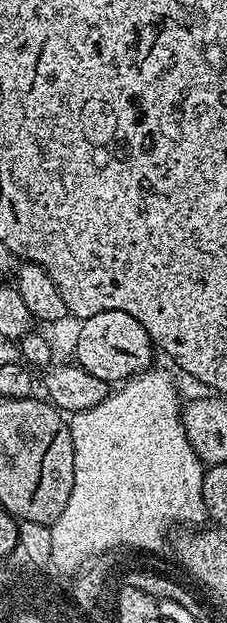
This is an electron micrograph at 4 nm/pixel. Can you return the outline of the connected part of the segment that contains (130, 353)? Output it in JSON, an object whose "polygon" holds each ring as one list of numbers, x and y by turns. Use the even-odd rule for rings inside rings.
{"polygon":[[101,310,101,314,93,314,78,326,80,328,75,336,73,360,80,368,89,370,93,378,122,382,152,367,154,360,151,359,157,356,157,349,145,326,141,326,133,314,125,314,125,310]]}

